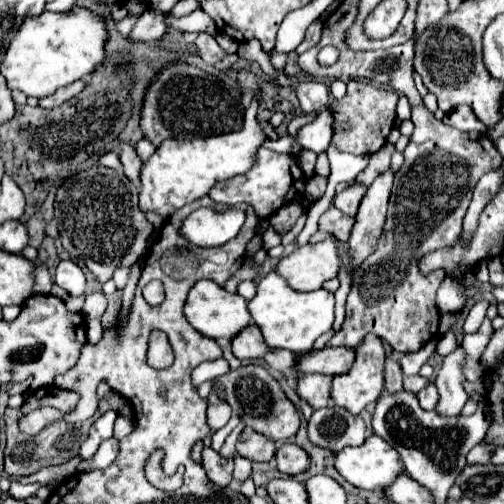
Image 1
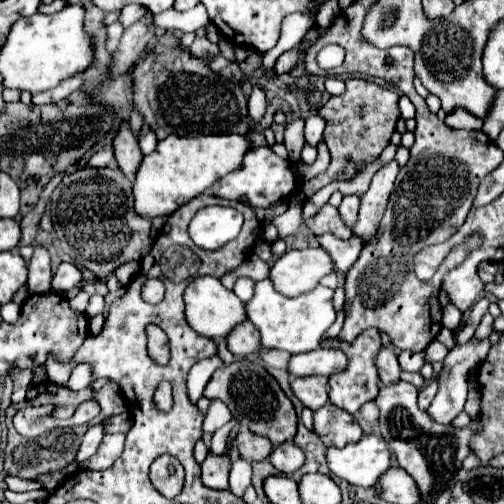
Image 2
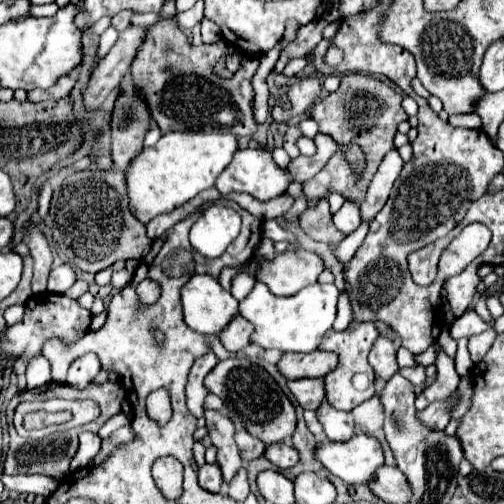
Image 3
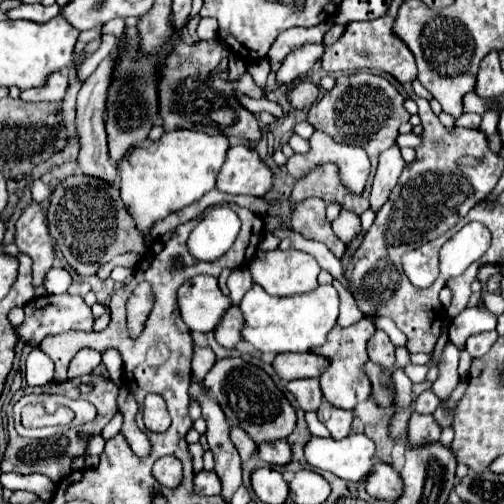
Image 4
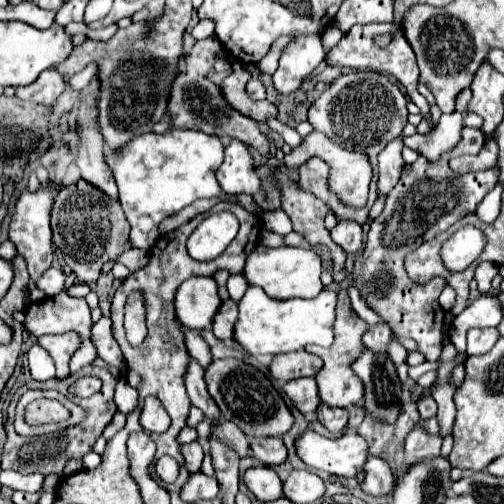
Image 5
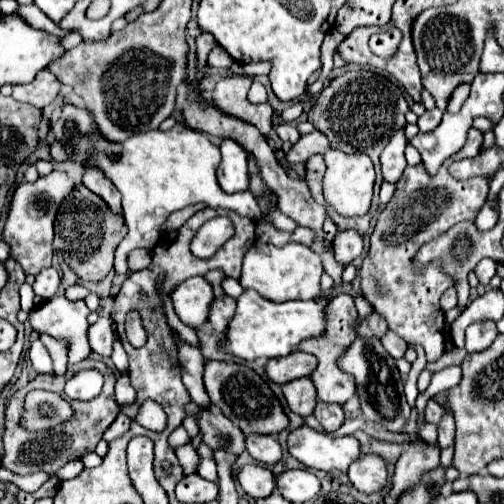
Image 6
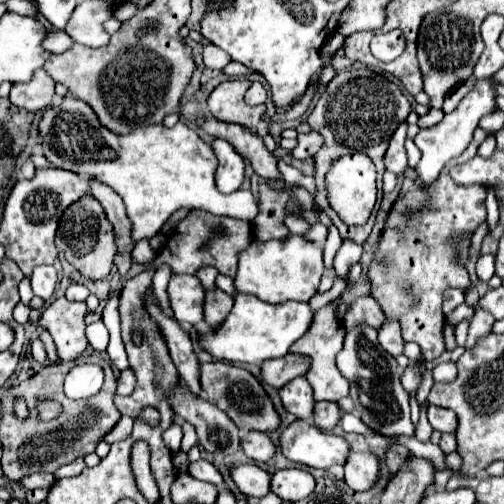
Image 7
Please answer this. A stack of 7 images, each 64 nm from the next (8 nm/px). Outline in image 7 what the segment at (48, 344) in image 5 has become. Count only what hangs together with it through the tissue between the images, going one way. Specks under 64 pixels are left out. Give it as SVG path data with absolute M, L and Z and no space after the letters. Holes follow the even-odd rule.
M44 330L43 332L40 332L40 340L42 340L44 348L46 348L46 354L48 354L48 358L50 358L52 362L58 362L56 346L54 346L54 342L52 342L52 336L48 336L48 331Z

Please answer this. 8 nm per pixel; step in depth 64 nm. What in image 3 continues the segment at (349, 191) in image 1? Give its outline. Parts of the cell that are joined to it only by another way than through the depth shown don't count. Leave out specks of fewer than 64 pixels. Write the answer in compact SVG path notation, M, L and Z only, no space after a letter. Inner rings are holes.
M344 202L344 206L334 214L334 226L346 236L354 232L360 226L360 222L362 222L360 208L358 204L352 204L352 202Z

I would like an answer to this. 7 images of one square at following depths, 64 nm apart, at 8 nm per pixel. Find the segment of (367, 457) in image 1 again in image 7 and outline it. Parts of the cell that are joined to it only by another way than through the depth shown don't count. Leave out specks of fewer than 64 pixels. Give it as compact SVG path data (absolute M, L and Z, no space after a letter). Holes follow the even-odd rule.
M296 420L280 434L282 454L298 464L328 470L334 464L346 462L348 442L340 436L316 428L312 422Z

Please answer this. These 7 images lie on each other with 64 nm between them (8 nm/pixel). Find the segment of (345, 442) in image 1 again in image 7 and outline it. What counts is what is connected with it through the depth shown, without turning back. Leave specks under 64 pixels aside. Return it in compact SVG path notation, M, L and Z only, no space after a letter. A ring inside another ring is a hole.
M316 402L314 422L320 430L332 430L340 422L340 410L336 402Z

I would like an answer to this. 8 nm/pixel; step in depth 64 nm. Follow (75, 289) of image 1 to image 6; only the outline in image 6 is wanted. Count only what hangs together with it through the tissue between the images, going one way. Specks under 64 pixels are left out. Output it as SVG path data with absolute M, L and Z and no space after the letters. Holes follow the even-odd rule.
M52 266L50 268L42 268L36 274L36 280L34 280L36 296L40 296L44 300L50 300L56 294L58 286L60 286L60 276L58 276L58 272Z

